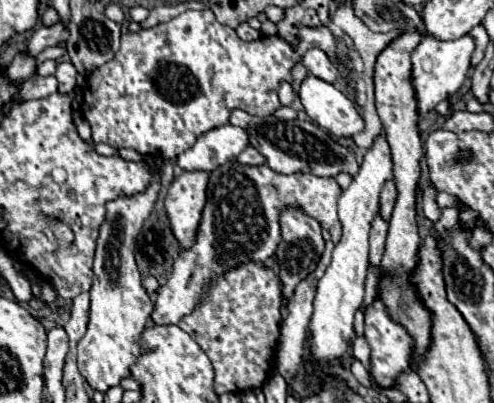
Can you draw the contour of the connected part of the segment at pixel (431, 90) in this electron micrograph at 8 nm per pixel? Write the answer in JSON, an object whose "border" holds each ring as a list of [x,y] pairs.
{"border":[[[463,36],[459,40],[451,42],[439,42],[435,38],[423,38],[421,44],[415,48],[411,54],[411,84],[415,88],[415,98],[417,98],[417,110],[419,116],[423,118],[425,114],[433,112],[435,106],[443,100],[449,100],[451,96],[457,94],[457,90],[463,86],[469,66],[471,66],[471,52],[475,48],[475,42],[471,36]]]}

